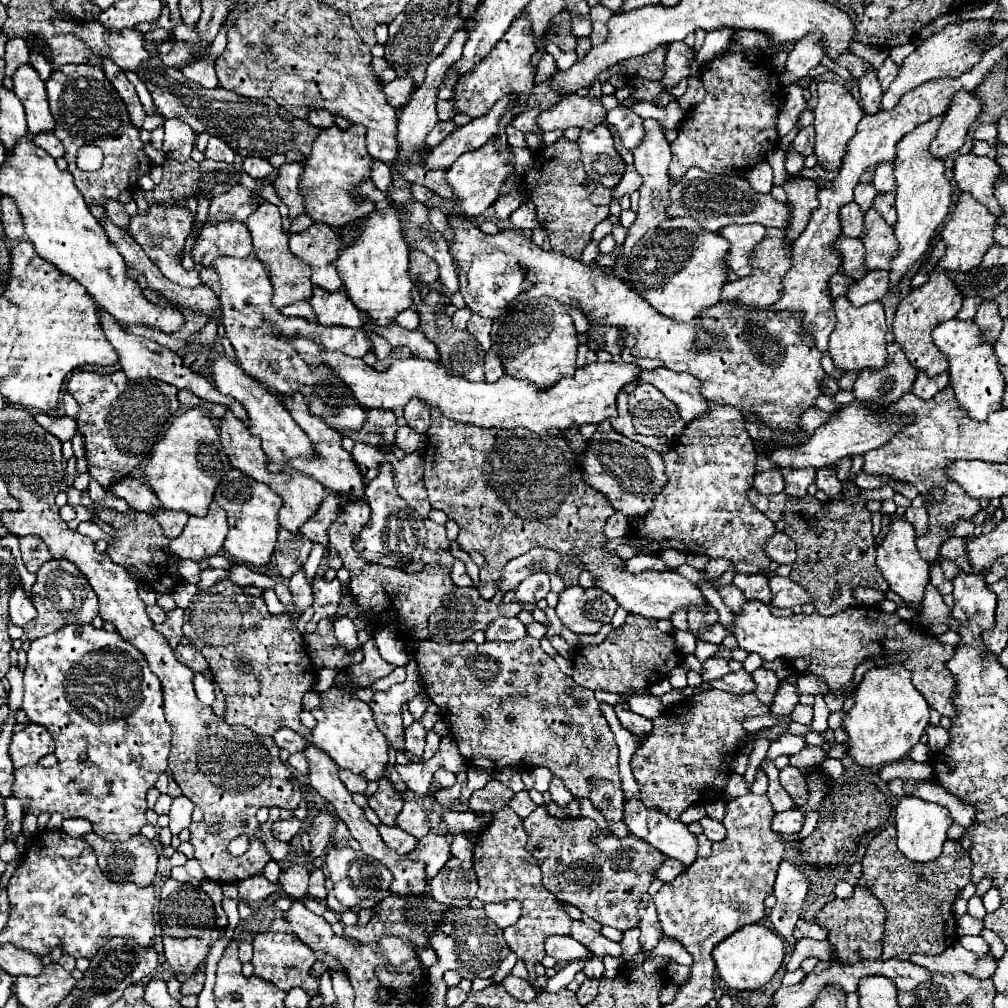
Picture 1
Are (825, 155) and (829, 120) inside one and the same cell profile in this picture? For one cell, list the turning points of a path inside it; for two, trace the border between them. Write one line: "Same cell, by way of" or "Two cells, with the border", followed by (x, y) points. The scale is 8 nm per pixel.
Same cell, by way of (830, 138)

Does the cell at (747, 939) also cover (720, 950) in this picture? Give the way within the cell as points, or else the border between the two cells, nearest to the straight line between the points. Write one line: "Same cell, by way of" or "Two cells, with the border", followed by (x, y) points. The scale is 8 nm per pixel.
Same cell, by way of (733, 950)

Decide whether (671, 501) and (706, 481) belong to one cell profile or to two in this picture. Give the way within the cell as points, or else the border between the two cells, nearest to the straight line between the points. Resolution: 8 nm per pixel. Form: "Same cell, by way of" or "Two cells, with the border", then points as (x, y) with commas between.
Same cell, by way of (679, 494)

